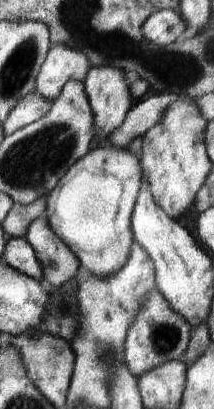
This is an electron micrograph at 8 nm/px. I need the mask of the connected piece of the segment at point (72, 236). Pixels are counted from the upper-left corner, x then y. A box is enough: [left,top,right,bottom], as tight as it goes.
[44,144,143,277]

